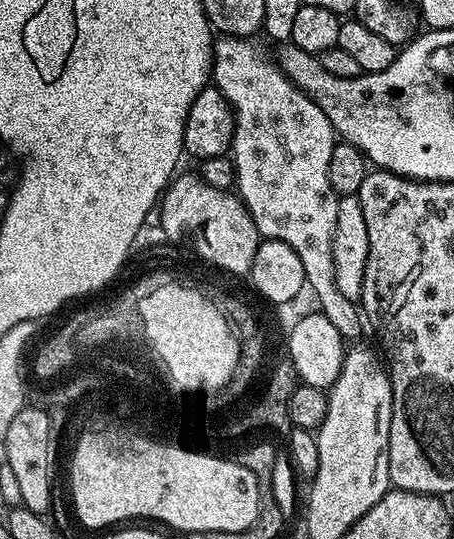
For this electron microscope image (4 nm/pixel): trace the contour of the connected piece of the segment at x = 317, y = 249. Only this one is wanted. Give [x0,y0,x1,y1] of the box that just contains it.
[211,36,354,313]

